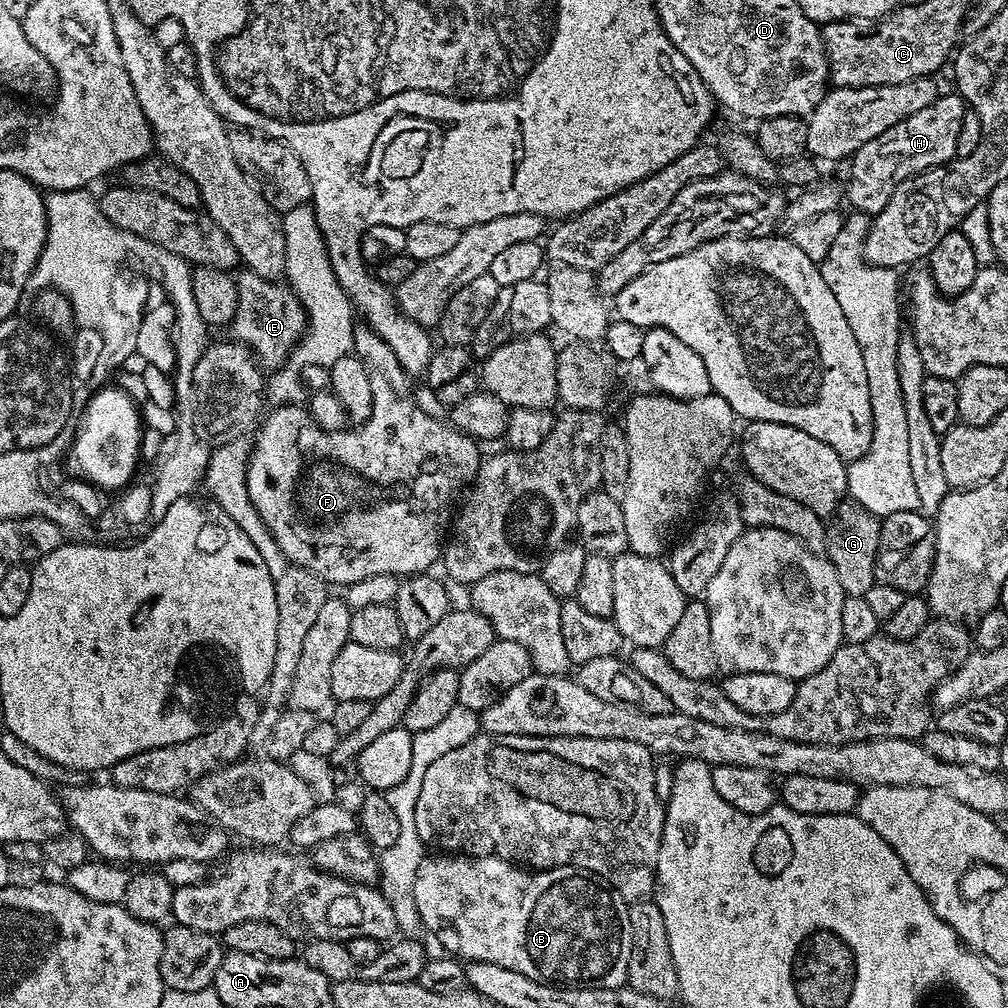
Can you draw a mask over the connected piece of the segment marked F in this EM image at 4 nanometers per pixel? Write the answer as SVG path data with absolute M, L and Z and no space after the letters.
M360 326L352 333L352 342L354 345L355 355L364 361L366 366L366 374L370 377L370 386L374 394L374 402L372 403L372 417L365 420L363 424L353 427L351 430L342 432L323 432L316 424L316 419L309 414L307 407L300 404L287 404L285 406L276 406L263 417L262 423L259 425L258 431L254 436L254 447L251 449L251 455L248 458L247 466L247 486L249 500L253 506L257 508L258 514L262 518L273 537L277 540L278 546L282 550L282 554L288 560L289 565L304 568L307 572L318 574L318 578L322 578L325 584L329 586L347 586L354 582L362 582L367 576L394 576L397 578L407 578L417 574L424 574L429 571L428 568L432 563L439 561L442 556L442 536L440 540L440 531L445 528L450 520L450 512L448 516L448 507L452 504L452 499L456 496L456 491L460 487L471 485L472 479L476 476L476 472L480 468L482 452L479 452L477 441L472 437L464 435L463 431L452 427L451 423L435 420L428 412L423 412L416 405L416 400L412 397L412 392L408 389L410 377L404 371L402 362L398 362L398 358L394 358L394 350L390 350L390 346L386 346L386 342L382 342L382 338L378 338L376 331L367 326Z

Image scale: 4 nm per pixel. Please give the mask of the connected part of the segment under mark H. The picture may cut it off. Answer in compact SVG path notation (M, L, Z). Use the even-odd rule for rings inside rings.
M959 94L951 95L937 95L935 102L926 106L926 110L918 110L918 114L898 122L898 126L866 142L866 146L859 148L847 161L846 200L853 204L852 208L857 213L875 214L882 211L886 202L890 202L890 194L894 194L903 180L946 164L956 156L958 129L962 126L966 105Z

